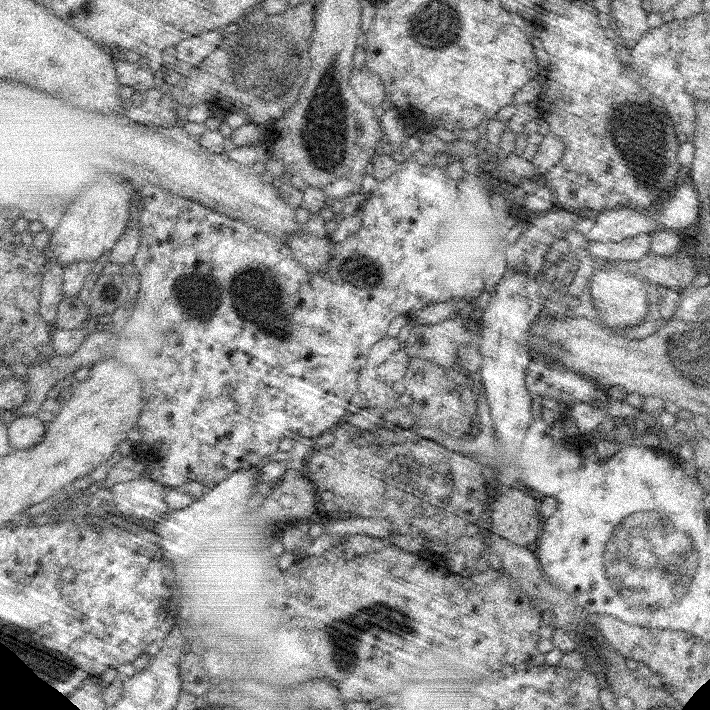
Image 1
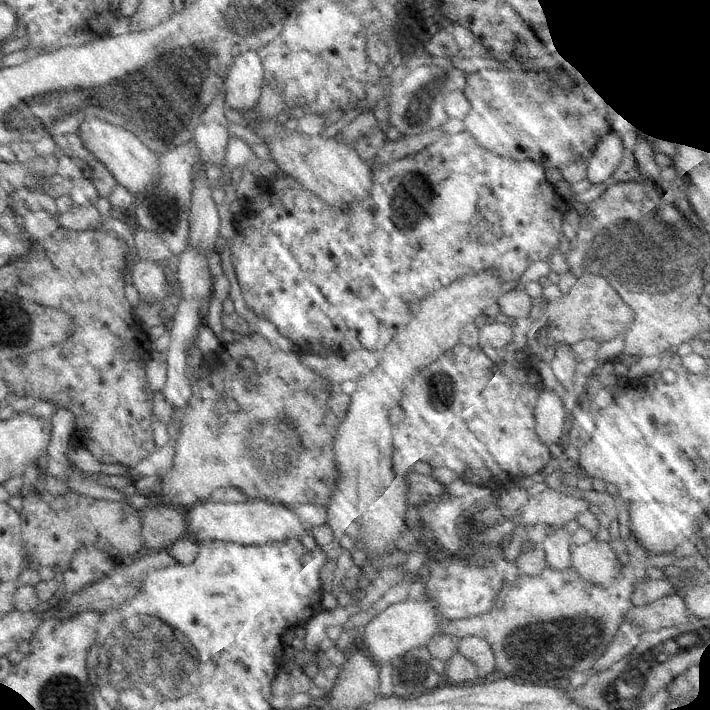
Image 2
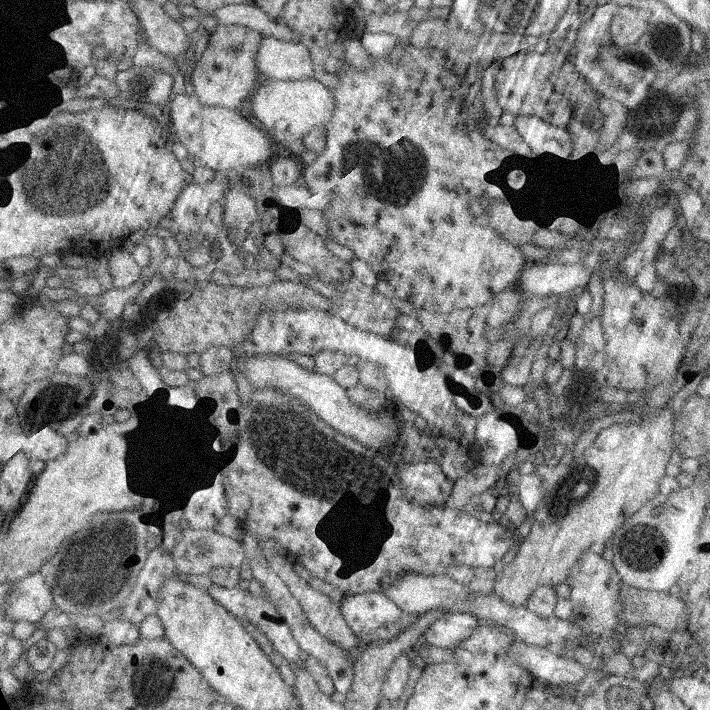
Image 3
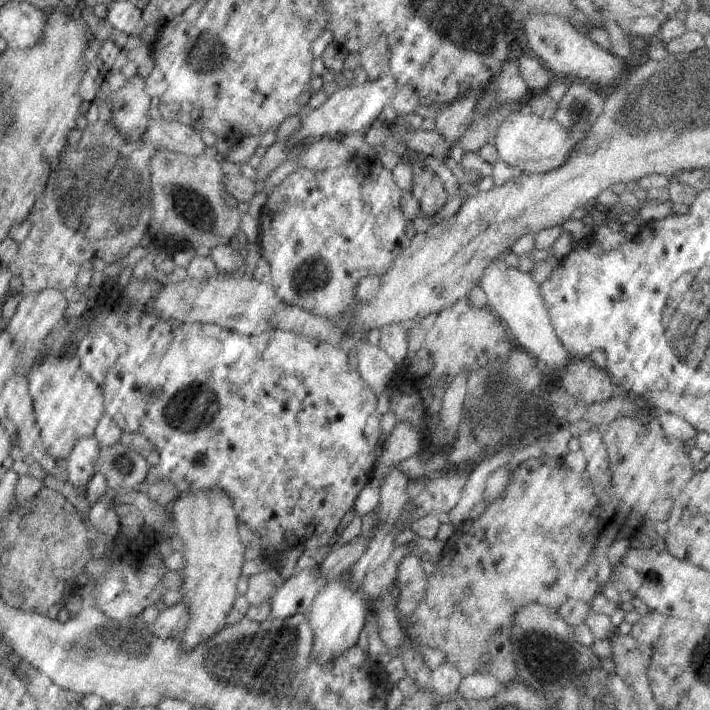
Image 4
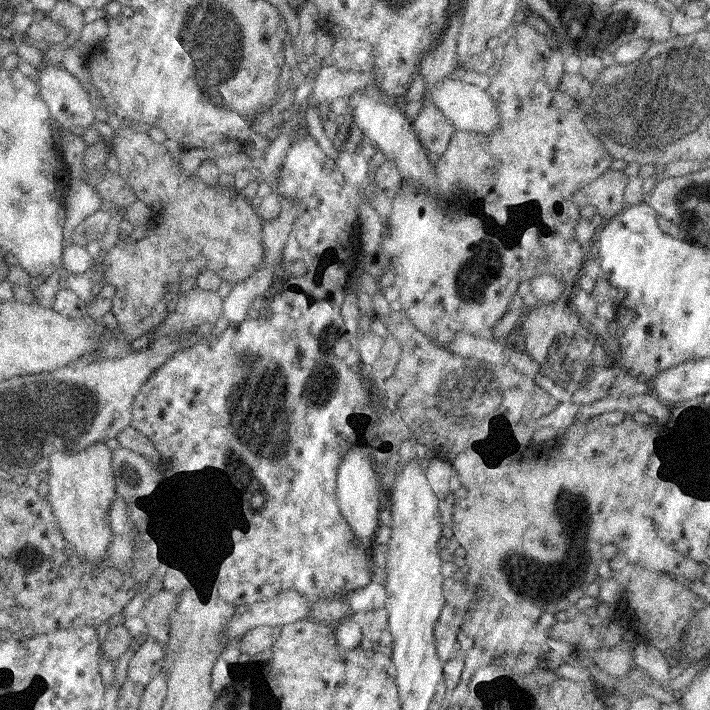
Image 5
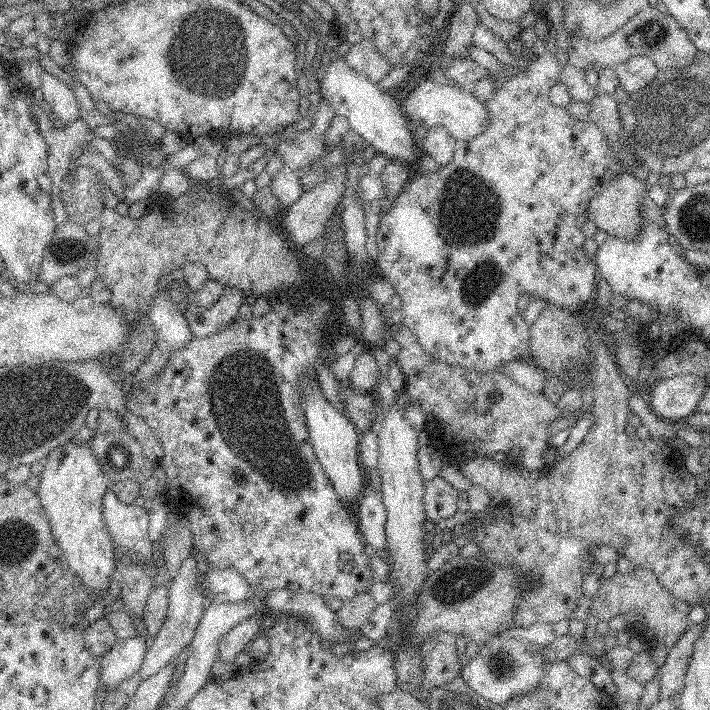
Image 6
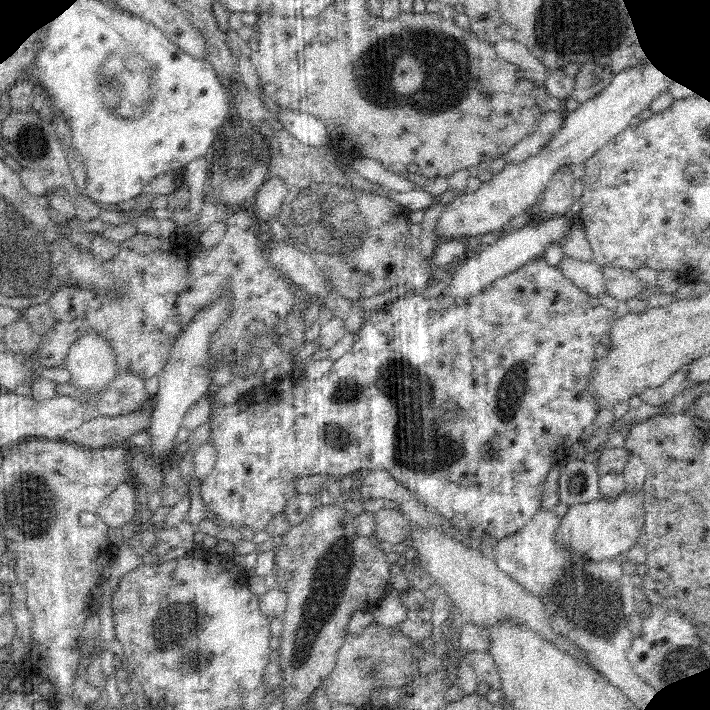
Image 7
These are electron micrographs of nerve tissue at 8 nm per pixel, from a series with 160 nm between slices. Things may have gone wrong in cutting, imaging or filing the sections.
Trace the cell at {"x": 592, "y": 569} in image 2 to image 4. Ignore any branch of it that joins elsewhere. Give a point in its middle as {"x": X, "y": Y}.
{"x": 374, "y": 59}

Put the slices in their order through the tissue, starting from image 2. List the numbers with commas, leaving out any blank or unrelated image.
2, 4, 1, 7, 5, 6, 3

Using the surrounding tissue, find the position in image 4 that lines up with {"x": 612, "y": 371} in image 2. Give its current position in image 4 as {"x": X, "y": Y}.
{"x": 221, "y": 146}

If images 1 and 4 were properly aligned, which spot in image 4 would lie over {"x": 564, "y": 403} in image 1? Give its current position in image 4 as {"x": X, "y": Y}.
{"x": 545, "y": 255}

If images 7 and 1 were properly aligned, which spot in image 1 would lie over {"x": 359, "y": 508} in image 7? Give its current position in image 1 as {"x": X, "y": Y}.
{"x": 311, "y": 209}

